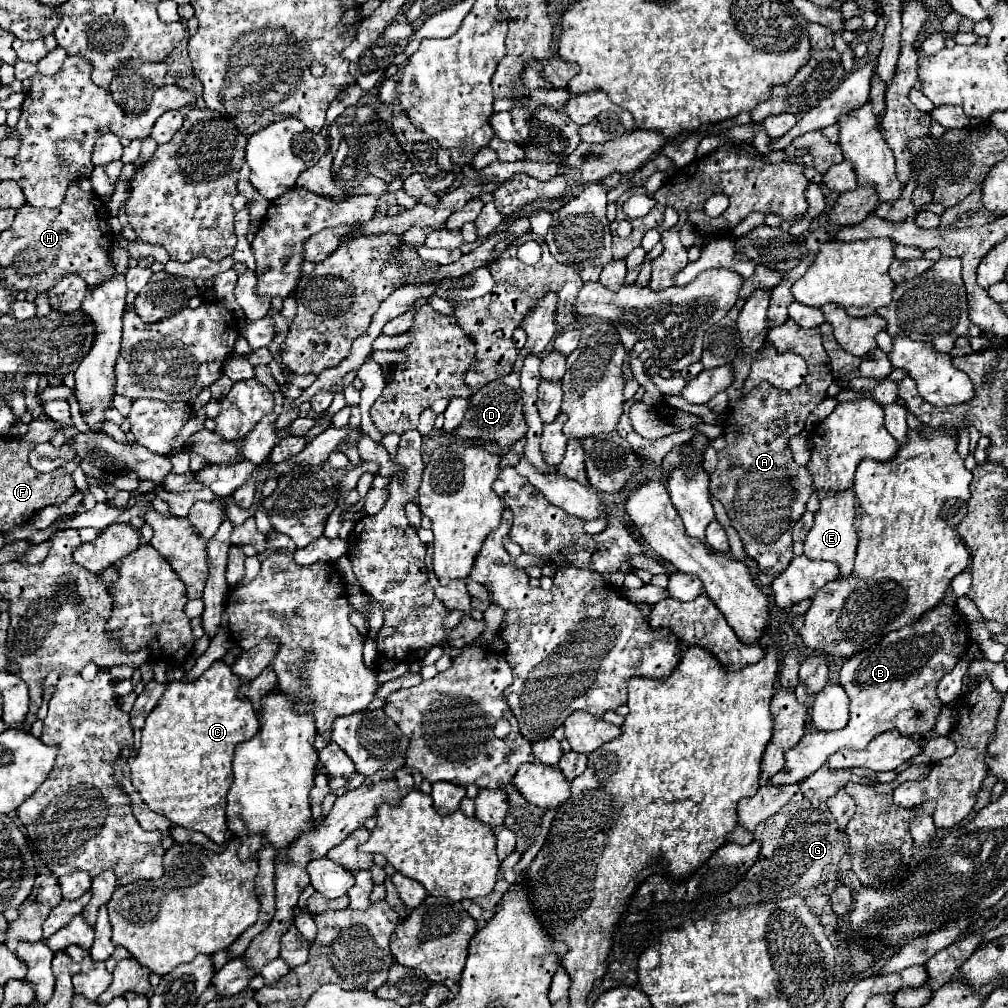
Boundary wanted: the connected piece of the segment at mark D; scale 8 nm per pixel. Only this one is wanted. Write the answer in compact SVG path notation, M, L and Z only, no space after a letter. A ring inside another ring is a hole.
M511 371L509 375L485 385L471 397L471 405L465 413L465 421L455 429L459 437L479 439L479 441L497 441L501 447L509 447L513 441L527 433L523 407L513 407L513 395L519 393L519 373Z

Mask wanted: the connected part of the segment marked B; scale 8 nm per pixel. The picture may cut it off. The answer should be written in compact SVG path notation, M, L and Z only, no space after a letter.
M937 605L935 609L927 611L913 625L903 627L899 631L891 631L885 635L885 639L881 643L845 659L841 673L839 673L839 683L851 699L851 717L849 717L847 727L841 731L829 731L829 733L823 733L823 731L805 733L805 737L795 747L785 751L783 769L777 771L773 777L769 777L767 783L773 787L801 783L805 777L813 775L819 767L823 767L825 761L829 759L829 755L833 755L841 749L865 749L873 737L877 737L879 733L891 731L891 729L897 729L905 737L925 735L925 733L933 731L937 715L943 707L943 703L937 697L937 681L945 673L949 673L955 667L955 663L965 655L967 645L969 645L967 637L969 637L969 629L967 629L967 621L963 619L963 615L959 615L953 605Z

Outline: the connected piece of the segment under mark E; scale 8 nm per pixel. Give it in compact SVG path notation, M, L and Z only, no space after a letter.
M853 489L829 493L827 497L823 497L819 503L819 511L815 513L813 527L811 527L811 531L803 543L805 555L809 559L835 561L841 569L841 577L847 577L853 571L855 549L859 543L859 531L855 527L855 521L857 521L857 499L855 499Z

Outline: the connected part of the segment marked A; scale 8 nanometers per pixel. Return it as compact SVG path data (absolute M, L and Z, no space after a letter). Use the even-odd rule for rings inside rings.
M787 319L783 325L769 329L765 343L773 345L777 353L792 351L801 355L807 361L809 375L791 391L761 383L747 393L743 385L759 351L743 353L733 361L733 383L727 389L729 405L721 421L726 445L719 451L719 463L710 477L710 492L722 503L728 517L735 519L735 529L741 535L745 553L761 567L759 581L771 585L793 559L791 529L805 513L805 503L813 493L811 473L793 461L789 439L803 431L807 415L827 397L833 375L829 357L821 345L819 327L801 329L793 319Z

